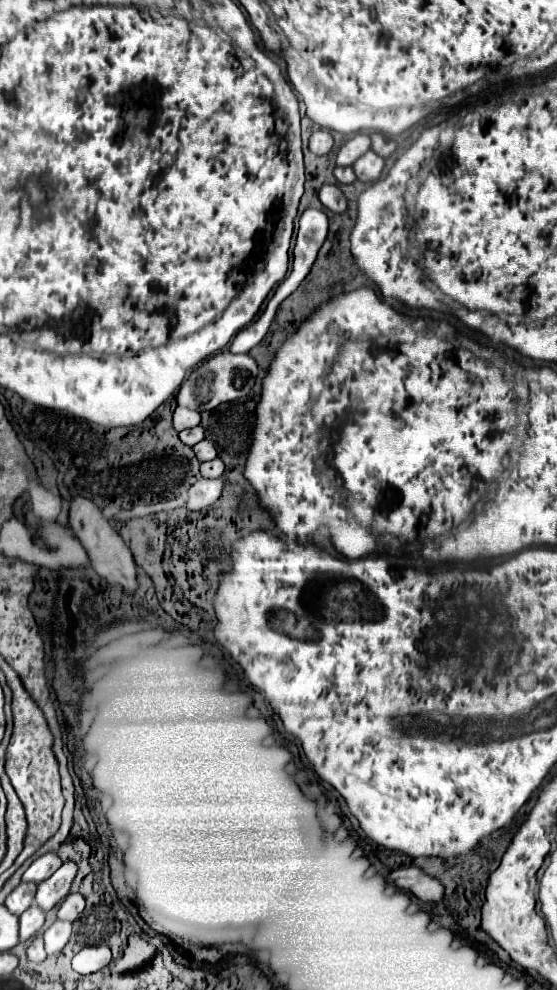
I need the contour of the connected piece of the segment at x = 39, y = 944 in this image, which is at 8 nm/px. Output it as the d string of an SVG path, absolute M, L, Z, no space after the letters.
M37 936L37 938L31 942L31 946L27 948L27 956L29 956L29 960L33 960L33 962L43 962L43 960L45 960L45 948L43 948L43 938L41 938L41 936Z

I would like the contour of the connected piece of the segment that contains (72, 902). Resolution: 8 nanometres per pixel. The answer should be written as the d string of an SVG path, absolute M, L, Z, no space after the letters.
M69 894L69 896L63 900L57 916L59 916L61 920L71 920L71 922L73 922L73 920L83 912L83 908L85 908L85 898L83 898L81 894Z

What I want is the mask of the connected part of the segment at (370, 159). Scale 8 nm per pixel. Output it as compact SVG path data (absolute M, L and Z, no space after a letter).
M371 150L367 154L363 154L353 166L359 182L375 182L375 180L379 180L383 168L385 168L385 160L381 156L377 156L375 152L371 152Z

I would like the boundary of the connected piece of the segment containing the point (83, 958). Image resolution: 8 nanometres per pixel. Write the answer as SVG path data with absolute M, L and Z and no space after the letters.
M89 946L75 954L73 970L79 974L93 974L111 962L111 950L107 946Z

